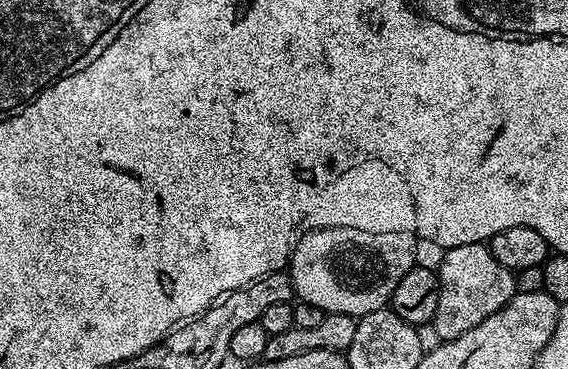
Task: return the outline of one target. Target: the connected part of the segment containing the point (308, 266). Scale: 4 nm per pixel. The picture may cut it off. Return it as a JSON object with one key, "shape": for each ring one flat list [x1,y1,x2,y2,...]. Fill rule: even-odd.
{"shape":[[391,229,386,235,357,234,355,231,330,231,328,235,311,235,302,243,295,256,294,264,288,268,288,281,293,294,308,305,316,305,324,313,331,315,352,315,361,317,381,311,389,304,400,277,416,266,414,259,414,239,409,230]]}

